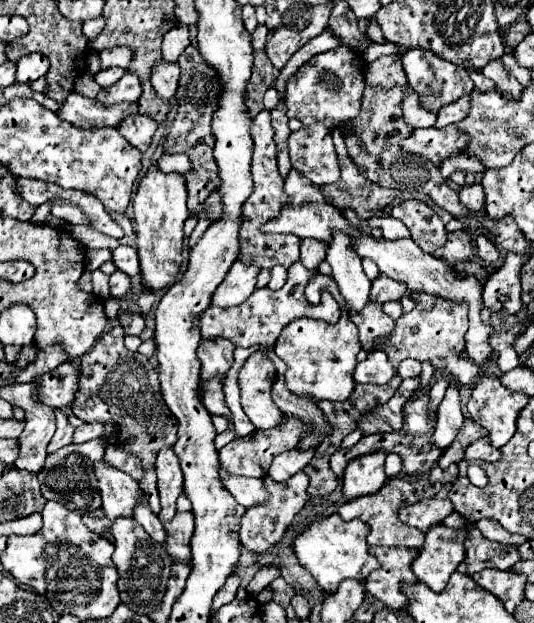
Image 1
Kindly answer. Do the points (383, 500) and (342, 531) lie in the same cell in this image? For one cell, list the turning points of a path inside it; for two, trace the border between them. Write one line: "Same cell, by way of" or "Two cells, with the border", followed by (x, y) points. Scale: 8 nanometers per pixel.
Two cells, with the border (337, 513), (346, 521), (361, 518), (361, 520), (369, 524), (370, 532), (366, 539), (369, 546)

